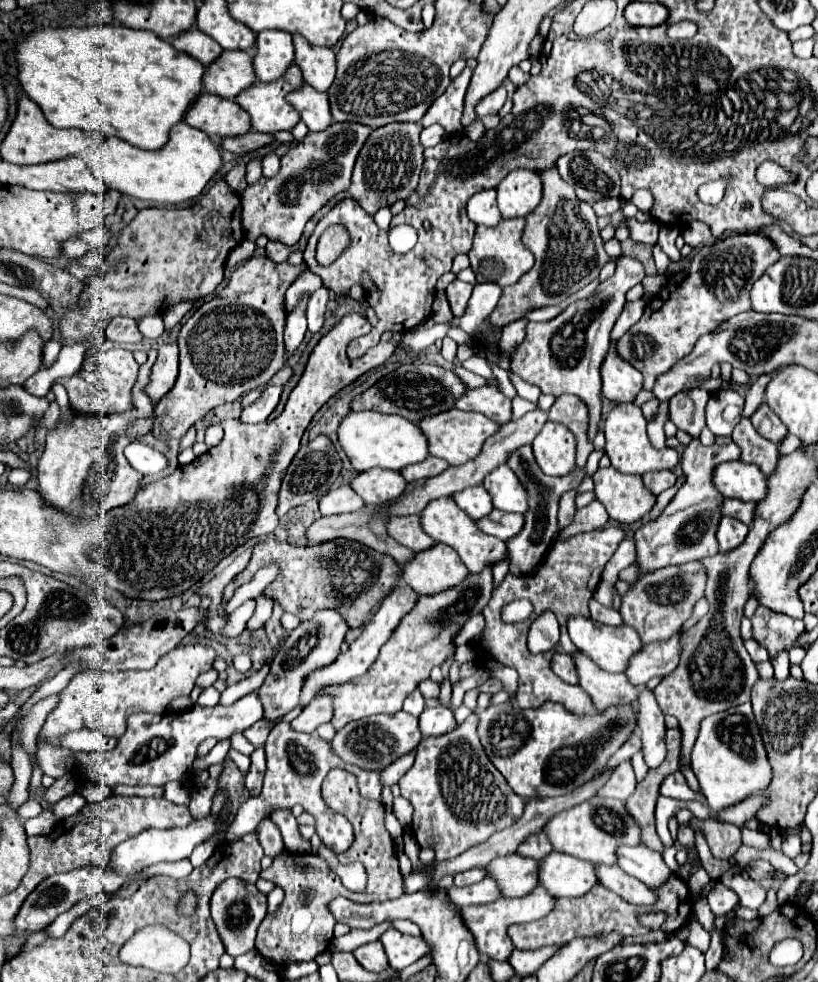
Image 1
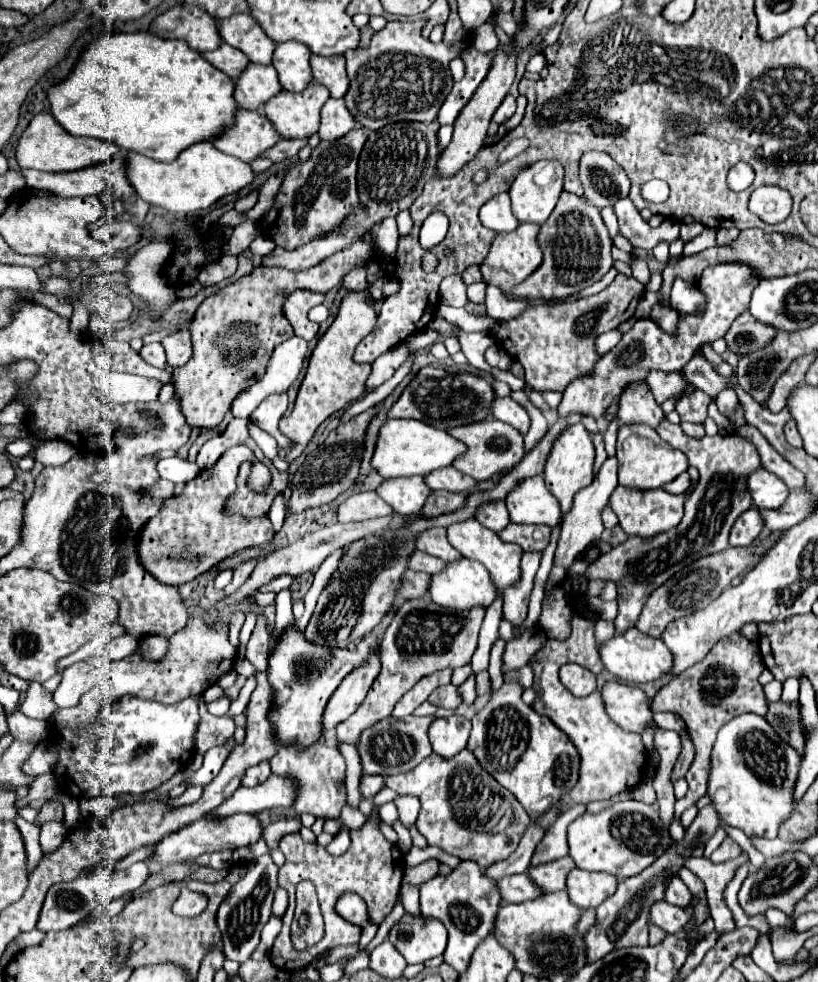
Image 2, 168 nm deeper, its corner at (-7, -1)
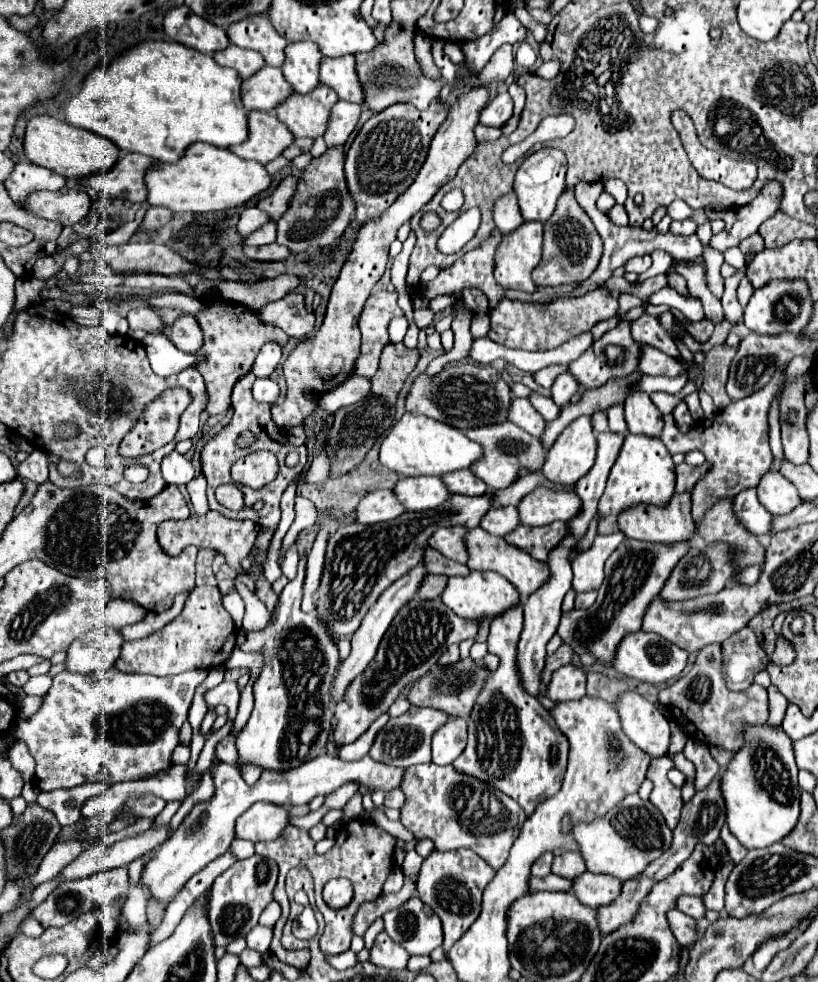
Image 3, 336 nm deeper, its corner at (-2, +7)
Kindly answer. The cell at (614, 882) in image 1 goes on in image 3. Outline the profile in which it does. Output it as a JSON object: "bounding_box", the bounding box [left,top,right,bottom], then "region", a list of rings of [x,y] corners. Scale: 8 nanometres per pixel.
{"bounding_box":[668,910,698,948],"region":[[[672,910],[672,912],[668,912],[668,922],[670,922],[670,928],[672,928],[676,940],[680,944],[684,944],[686,948],[692,948],[694,942],[698,940],[696,920],[692,920],[690,916],[684,916],[680,910]]]}

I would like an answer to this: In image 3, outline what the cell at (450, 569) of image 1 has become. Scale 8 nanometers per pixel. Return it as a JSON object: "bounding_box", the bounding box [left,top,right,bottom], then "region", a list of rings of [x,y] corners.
{"bounding_box":[440,570,522,624],"region":[[[472,570],[468,576],[456,576],[448,580],[448,586],[444,588],[444,594],[440,598],[450,610],[454,610],[458,616],[472,620],[476,624],[482,622],[482,618],[492,620],[494,616],[500,616],[512,606],[518,606],[522,602],[518,590],[512,582],[508,582],[504,576],[498,576],[494,572],[476,572]]]}

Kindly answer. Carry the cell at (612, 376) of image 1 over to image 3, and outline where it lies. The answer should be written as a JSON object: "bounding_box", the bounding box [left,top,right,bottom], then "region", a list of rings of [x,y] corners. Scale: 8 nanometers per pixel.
{"bounding_box":[624,392,664,438],"region":[[[634,392],[628,396],[624,402],[626,408],[626,422],[628,430],[632,434],[642,434],[650,438],[658,438],[664,422],[662,422],[662,412],[652,404],[650,396],[644,392]]]}

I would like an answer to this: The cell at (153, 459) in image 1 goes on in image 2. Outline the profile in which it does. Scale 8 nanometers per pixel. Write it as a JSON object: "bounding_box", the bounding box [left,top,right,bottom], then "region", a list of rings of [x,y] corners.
{"bounding_box":[157,458,199,484],"region":[[[163,458],[157,462],[157,472],[161,478],[173,482],[173,484],[185,484],[187,480],[193,480],[193,476],[197,476],[199,468],[195,462],[183,460],[183,458]]]}

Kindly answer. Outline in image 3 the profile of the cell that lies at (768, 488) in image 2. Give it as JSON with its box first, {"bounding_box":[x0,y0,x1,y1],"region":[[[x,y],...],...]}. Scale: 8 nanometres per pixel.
{"bounding_box":[758,472,802,516],"region":[[[774,472],[762,476],[758,484],[758,500],[772,516],[788,514],[802,502],[794,484],[790,484],[782,474]]]}

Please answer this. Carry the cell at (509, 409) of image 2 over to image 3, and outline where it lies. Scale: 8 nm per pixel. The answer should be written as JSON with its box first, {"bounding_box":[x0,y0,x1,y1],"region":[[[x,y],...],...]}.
{"bounding_box":[510,398,546,438],"region":[[[512,398],[510,406],[510,422],[518,424],[524,432],[532,434],[534,438],[542,438],[546,420],[540,416],[540,412],[524,398]]]}

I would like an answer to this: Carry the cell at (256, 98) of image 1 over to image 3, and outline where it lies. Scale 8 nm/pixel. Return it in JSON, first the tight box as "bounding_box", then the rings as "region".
{"bounding_box":[276,84,338,138],"region":[[[320,84],[320,88],[308,96],[292,94],[284,104],[280,104],[280,108],[276,108],[276,116],[290,128],[296,138],[318,138],[324,136],[330,110],[336,102],[338,94],[332,88]]]}

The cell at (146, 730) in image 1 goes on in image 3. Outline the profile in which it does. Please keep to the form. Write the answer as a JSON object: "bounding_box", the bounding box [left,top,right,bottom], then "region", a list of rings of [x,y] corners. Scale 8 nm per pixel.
{"bounding_box":[10,668,206,792],"region":[[[116,668],[76,674],[60,672],[44,698],[42,708],[28,720],[16,718],[10,732],[24,740],[36,760],[36,788],[52,792],[84,782],[138,780],[172,764],[178,732],[188,718],[196,686],[206,678],[204,670],[188,670],[174,676],[122,672]]]}

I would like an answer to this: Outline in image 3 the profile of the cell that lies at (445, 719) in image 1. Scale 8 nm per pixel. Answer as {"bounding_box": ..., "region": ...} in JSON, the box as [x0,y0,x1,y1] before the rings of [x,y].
{"bounding_box":[432,718,466,766],"region":[[[450,718],[432,738],[432,762],[438,766],[452,764],[466,748],[466,720]]]}

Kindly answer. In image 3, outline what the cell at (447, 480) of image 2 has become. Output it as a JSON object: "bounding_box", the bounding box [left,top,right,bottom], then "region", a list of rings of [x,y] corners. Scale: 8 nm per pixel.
{"bounding_box":[444,470,488,496],"region":[[[470,470],[452,472],[452,476],[444,476],[444,484],[448,484],[448,488],[452,488],[454,494],[462,494],[462,496],[488,494],[488,486],[478,476],[474,476]]]}

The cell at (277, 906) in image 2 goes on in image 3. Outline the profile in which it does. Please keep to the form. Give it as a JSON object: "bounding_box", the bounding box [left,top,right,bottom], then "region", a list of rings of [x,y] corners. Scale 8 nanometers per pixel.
{"bounding_box":[260,902,280,928],"region":[[[272,902],[272,904],[268,904],[268,908],[262,912],[262,916],[260,916],[260,924],[272,928],[272,926],[278,922],[278,918],[280,918],[280,904]]]}

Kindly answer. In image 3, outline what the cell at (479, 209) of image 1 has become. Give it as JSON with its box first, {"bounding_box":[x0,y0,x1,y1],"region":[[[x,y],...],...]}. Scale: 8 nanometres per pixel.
{"bounding_box":[494,192,524,234],"region":[[[514,192],[502,196],[502,200],[496,200],[494,222],[504,234],[514,232],[524,222],[524,218],[520,214],[520,208],[518,208],[518,198],[516,198]]]}

